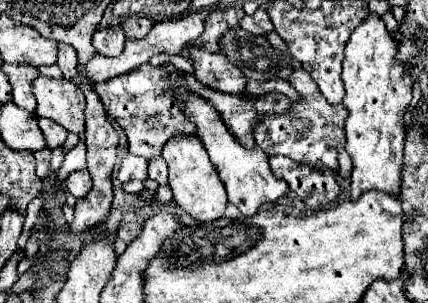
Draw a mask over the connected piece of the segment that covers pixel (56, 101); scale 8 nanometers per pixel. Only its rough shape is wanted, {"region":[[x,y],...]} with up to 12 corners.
{"region":[[63,78],[33,82],[37,116],[83,132],[85,96]]}

